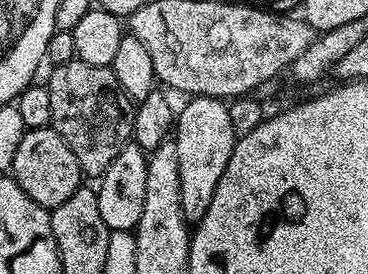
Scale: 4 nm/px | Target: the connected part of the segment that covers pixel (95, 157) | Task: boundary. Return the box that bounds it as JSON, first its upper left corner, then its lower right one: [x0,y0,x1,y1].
[47,60,134,176]

